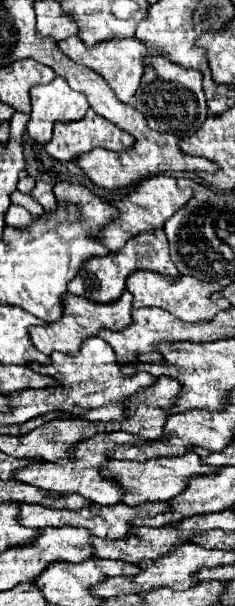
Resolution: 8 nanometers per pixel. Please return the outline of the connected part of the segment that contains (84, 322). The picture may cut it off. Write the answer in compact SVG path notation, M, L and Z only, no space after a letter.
M129 291L123 293L123 299L119 299L119 303L91 303L89 299L67 295L67 311L63 311L63 319L49 323L47 327L31 327L31 341L35 341L35 347L47 355L55 351L61 351L65 355L77 355L83 341L95 337L101 329L109 331L127 329L131 325L131 311L133 311L133 295Z

